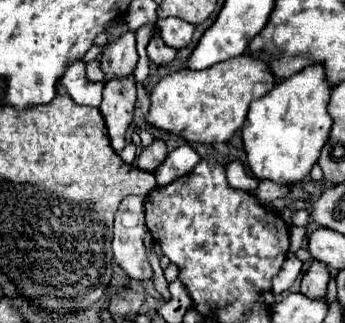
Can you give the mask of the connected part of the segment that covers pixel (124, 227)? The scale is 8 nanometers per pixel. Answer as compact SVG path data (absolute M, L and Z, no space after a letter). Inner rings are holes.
M125 197L115 215L115 235L113 235L113 257L115 263L131 277L139 281L149 281L153 269L149 265L143 235L145 227L145 199Z

